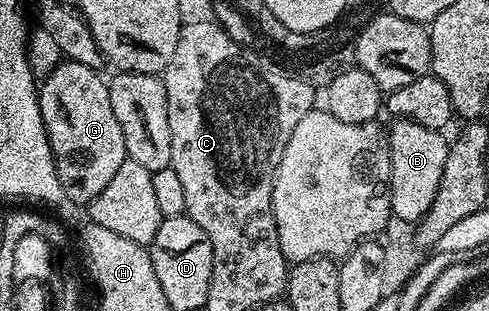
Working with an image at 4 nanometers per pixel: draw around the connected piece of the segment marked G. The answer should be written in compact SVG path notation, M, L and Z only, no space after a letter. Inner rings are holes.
M65 60L38 86L42 120L62 192L83 207L87 207L110 180L114 180L114 172L122 168L128 157L122 127L114 116L114 108L110 108L108 82L100 77L97 71L86 68L86 64Z

